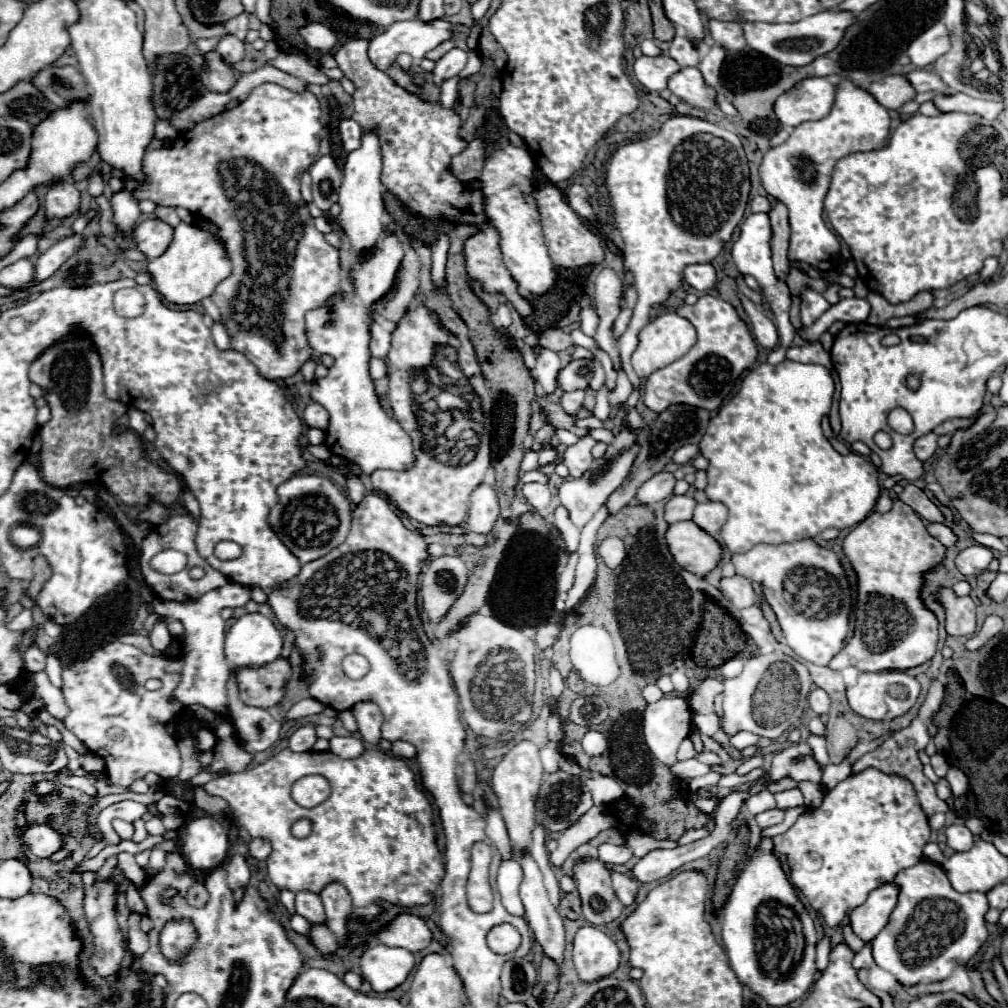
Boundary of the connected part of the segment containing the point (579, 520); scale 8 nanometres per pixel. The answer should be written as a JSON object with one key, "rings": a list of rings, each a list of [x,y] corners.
{"rings":[[[623,429],[617,437],[615,437],[615,441],[607,447],[607,451],[605,451],[605,455],[601,457],[601,459],[597,459],[597,461],[593,461],[593,465],[591,465],[591,469],[583,475],[583,477],[579,477],[579,479],[573,479],[573,477],[569,477],[569,479],[565,479],[565,483],[559,487],[559,503],[569,511],[569,519],[573,521],[573,525],[575,527],[583,527],[583,525],[587,525],[589,521],[591,521],[591,517],[597,513],[597,509],[607,501],[607,497],[623,483],[623,479],[627,477],[627,473],[629,473],[629,469],[631,469],[631,465],[633,465],[633,461],[635,461],[635,455],[637,455],[637,451],[639,451],[639,447],[633,443],[633,433],[631,431],[627,431],[627,429]]]}

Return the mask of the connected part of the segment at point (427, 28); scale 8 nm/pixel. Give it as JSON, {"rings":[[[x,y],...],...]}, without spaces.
{"rings":[[[445,19],[431,23],[423,21],[397,21],[389,25],[381,35],[369,41],[369,59],[377,69],[387,71],[401,53],[409,53],[413,59],[423,59],[427,51],[451,37],[451,25]]]}

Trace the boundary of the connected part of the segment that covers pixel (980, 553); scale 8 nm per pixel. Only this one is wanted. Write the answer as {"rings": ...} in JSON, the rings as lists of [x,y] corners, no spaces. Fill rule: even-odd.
{"rings":[[[973,545],[965,551],[961,551],[955,559],[955,567],[961,575],[965,577],[973,577],[973,575],[979,575],[981,571],[989,569],[989,563],[993,559],[993,553],[991,549],[987,547],[981,547],[981,545]]]}

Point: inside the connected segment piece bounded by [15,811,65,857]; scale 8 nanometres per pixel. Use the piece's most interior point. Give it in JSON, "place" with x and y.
{"place":[41,840]}

